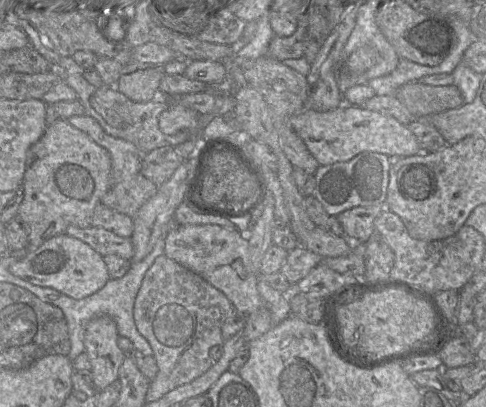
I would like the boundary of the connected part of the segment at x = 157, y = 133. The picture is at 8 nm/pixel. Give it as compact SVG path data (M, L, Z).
M62 57L56 70L62 75L64 82L75 90L78 100L85 108L86 115L97 120L108 134L131 142L143 153L165 146L176 147L191 136L191 131L167 135L160 130L158 119L169 105L168 96L159 96L152 101L140 103L130 100L115 87L95 87L86 80L85 70L72 57Z

